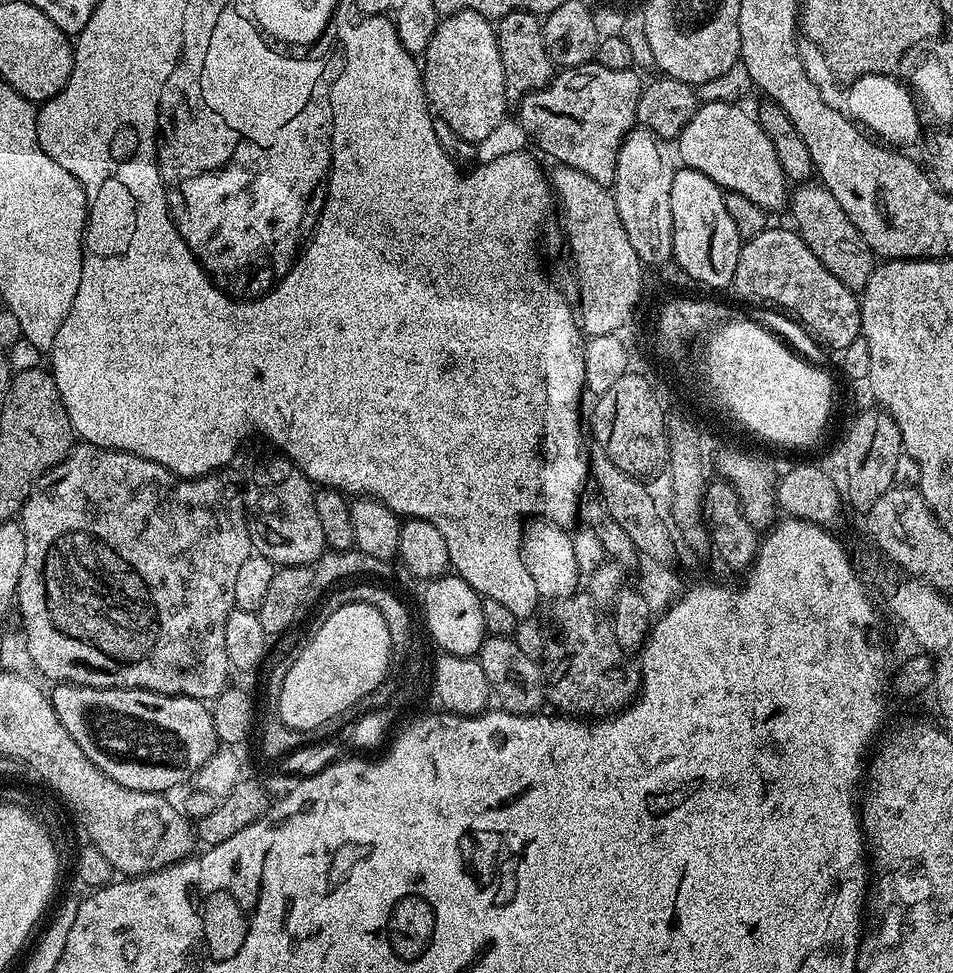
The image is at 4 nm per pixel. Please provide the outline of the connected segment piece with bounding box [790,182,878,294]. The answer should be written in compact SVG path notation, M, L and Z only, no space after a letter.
M800 182L791 189L791 208L791 223L806 246L810 246L814 258L818 258L818 262L822 262L822 266L826 266L826 270L830 270L830 274L842 282L842 286L857 294L863 293L866 282L870 282L870 274L877 266L878 257L866 238L862 238L858 226L854 226L846 210L842 210L838 198L819 182Z

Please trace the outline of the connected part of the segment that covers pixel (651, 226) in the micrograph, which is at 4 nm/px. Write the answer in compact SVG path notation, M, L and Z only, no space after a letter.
M643 126L630 131L619 148L615 182L612 185L622 226L625 227L640 260L650 268L658 268L673 257L670 191L676 160L667 144L669 143L663 137Z

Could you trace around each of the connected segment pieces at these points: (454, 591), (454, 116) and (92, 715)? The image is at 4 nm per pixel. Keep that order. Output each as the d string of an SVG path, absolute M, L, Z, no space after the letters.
M445 574L437 580L427 581L425 588L428 589L424 592L424 620L428 623L428 632L432 635L433 642L440 647L439 651L449 656L475 657L486 639L480 605L482 598L461 576L455 574Z
M454 12L445 15L436 25L436 32L422 53L422 75L424 77L424 93L428 95L428 103L435 115L454 130L462 138L473 142L481 142L496 132L496 127L504 120L508 112L510 93L508 83L504 80L504 67L496 41L496 30L493 21L477 12Z
M63 682L57 683L53 688L56 689L51 689L50 699L54 710L58 714L62 726L66 726L66 730L70 730L70 738L74 738L74 742L78 742L78 746L82 746L82 754L86 754L86 758L90 758L90 762L94 762L94 766L98 766L98 770L102 770L111 780L135 792L164 794L169 791L167 788L176 788L179 784L186 783L187 780L191 781L195 777L196 771L218 750L218 739L212 721L212 709L203 700L195 700L189 696L167 696L141 688L91 688L81 684L66 684Z

